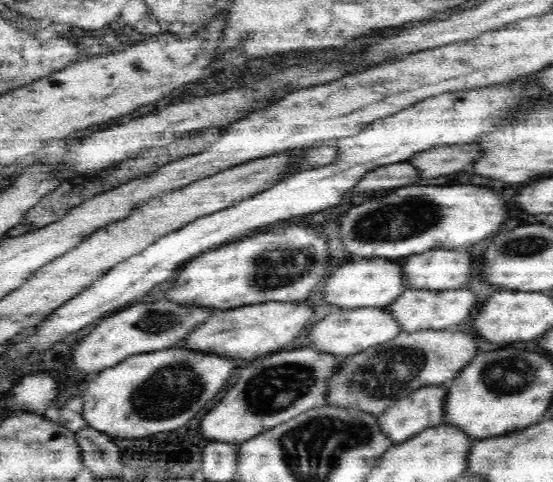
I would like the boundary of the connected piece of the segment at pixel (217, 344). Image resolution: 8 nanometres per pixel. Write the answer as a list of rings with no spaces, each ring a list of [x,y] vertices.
[[[308,300],[300,304],[270,301],[230,310],[216,310],[204,324],[200,324],[202,328],[190,332],[186,346],[188,349],[214,353],[232,360],[256,358],[290,344],[302,334],[302,330],[308,330],[314,322],[314,310]]]

